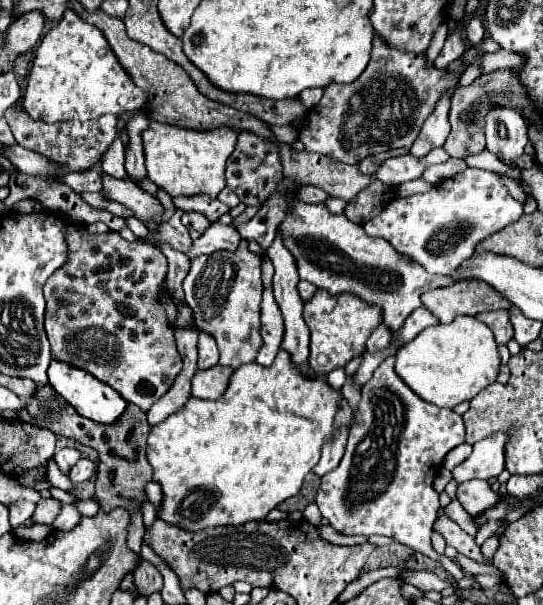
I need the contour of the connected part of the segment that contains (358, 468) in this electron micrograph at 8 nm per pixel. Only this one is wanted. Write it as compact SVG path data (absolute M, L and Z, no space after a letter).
M388 356L376 368L374 376L362 386L360 412L356 412L356 422L348 436L346 454L336 470L322 476L316 504L322 516L330 522L330 526L336 532L346 536L380 534L380 536L394 538L396 542L442 563L446 571L456 579L456 563L446 555L436 554L430 544L432 524L436 522L436 512L440 508L438 492L434 490L432 482L436 478L436 472L442 468L444 456L458 444L464 444L464 440L466 440L466 428L462 416L456 414L452 408L434 406L422 400L420 396L416 396L396 374L394 356Z

